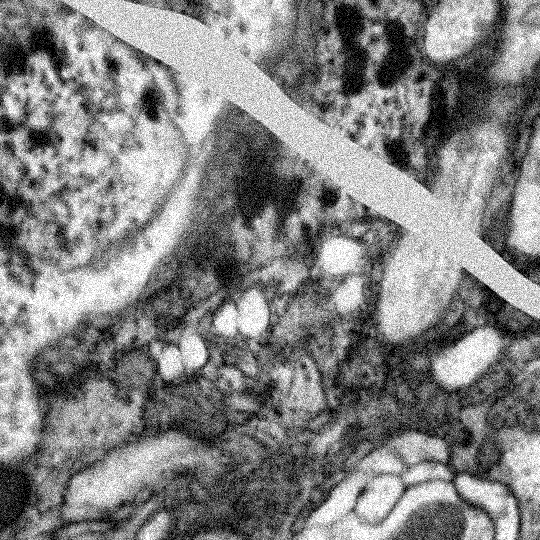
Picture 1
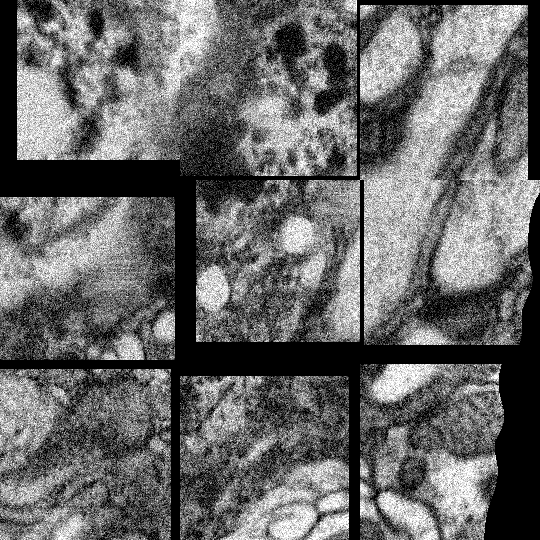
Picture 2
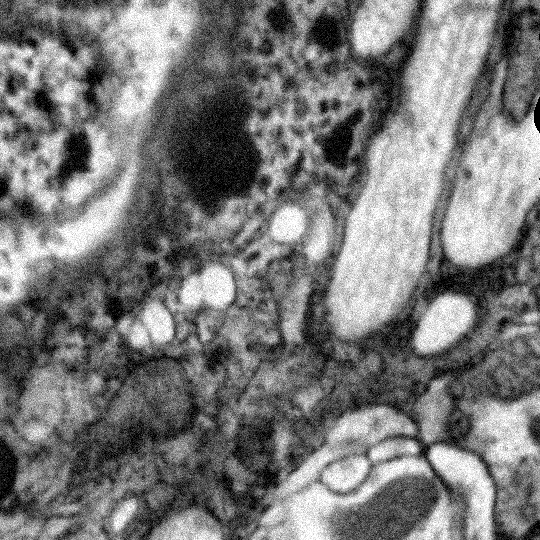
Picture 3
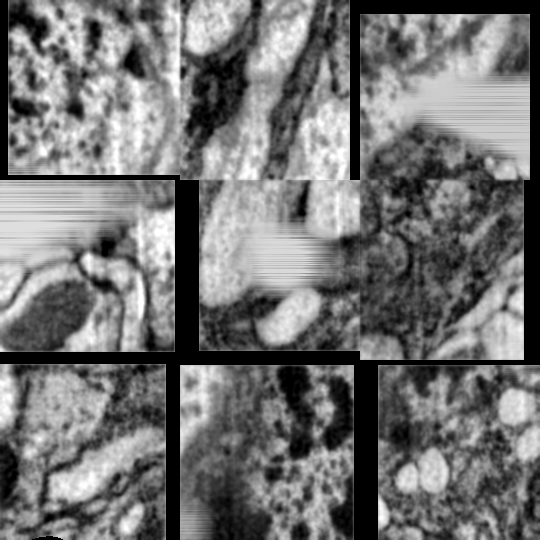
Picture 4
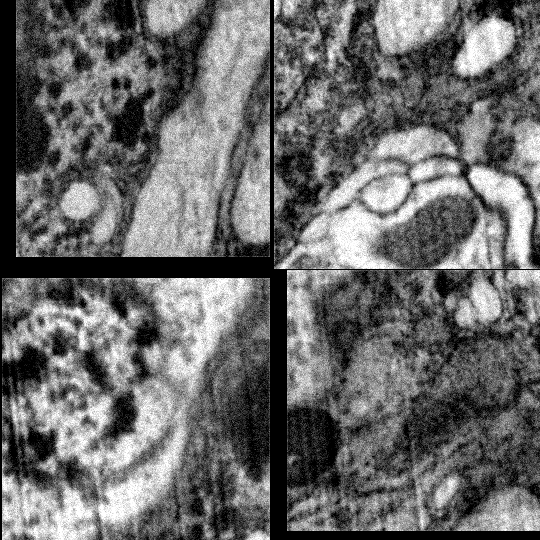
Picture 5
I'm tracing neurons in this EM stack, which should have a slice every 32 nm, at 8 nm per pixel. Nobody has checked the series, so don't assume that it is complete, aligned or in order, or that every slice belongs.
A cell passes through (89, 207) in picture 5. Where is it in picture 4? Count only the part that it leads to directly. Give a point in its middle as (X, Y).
(517, 409)

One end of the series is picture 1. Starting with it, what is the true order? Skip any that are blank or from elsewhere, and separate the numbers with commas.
1, 4, 2, 5, 3

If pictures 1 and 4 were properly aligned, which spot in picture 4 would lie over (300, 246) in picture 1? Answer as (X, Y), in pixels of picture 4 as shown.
(476, 402)

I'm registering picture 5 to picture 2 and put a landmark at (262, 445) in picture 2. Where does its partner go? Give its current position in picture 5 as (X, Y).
(350, 120)

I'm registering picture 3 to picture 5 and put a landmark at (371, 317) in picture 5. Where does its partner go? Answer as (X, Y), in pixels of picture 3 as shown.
(45, 343)

